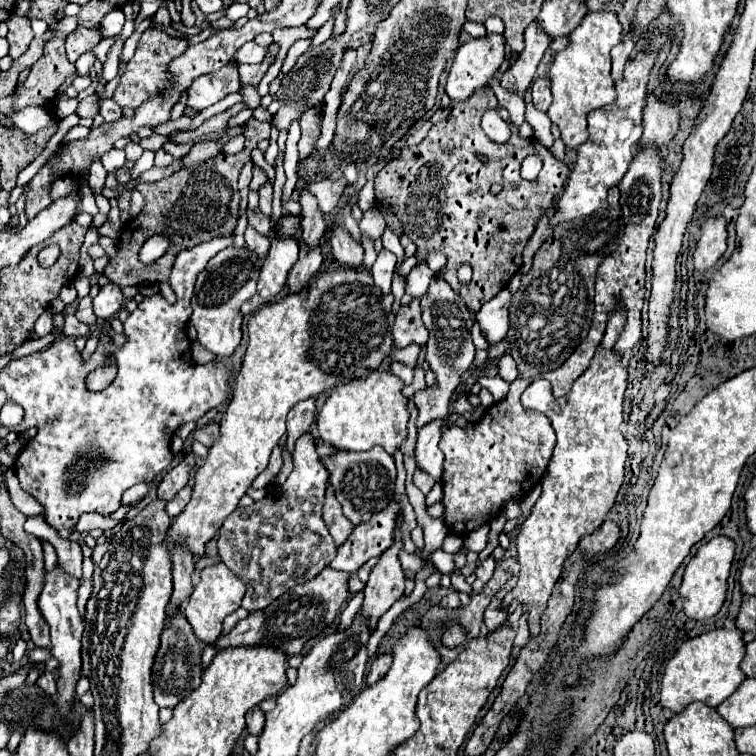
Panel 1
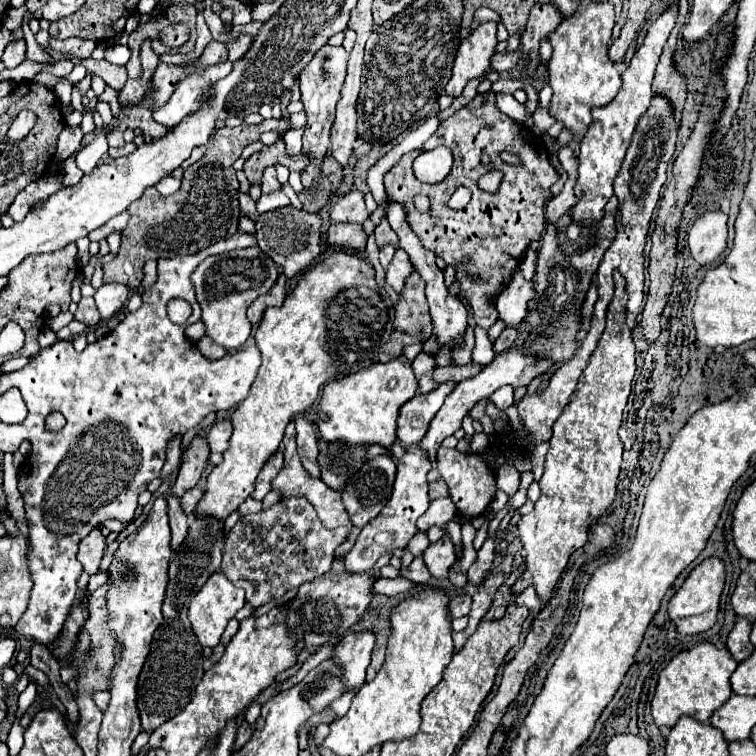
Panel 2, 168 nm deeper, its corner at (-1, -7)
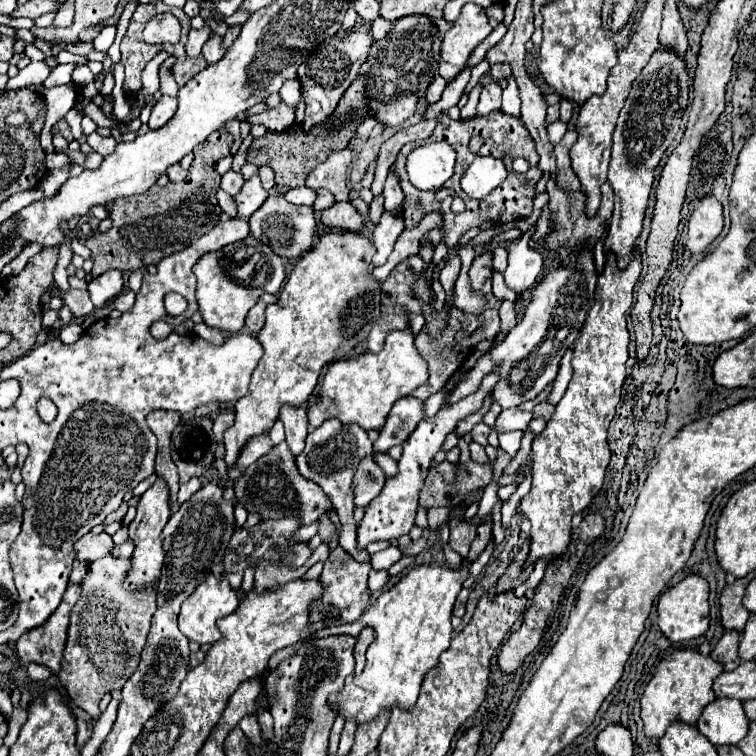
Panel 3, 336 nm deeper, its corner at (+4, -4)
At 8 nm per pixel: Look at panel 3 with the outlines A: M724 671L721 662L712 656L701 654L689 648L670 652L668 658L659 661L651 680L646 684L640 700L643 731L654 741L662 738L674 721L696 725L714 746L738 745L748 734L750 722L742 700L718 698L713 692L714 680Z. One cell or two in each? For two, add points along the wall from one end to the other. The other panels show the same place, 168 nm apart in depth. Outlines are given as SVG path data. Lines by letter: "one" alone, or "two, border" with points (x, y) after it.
A: two, border (717, 697), (701, 712), (696, 724)

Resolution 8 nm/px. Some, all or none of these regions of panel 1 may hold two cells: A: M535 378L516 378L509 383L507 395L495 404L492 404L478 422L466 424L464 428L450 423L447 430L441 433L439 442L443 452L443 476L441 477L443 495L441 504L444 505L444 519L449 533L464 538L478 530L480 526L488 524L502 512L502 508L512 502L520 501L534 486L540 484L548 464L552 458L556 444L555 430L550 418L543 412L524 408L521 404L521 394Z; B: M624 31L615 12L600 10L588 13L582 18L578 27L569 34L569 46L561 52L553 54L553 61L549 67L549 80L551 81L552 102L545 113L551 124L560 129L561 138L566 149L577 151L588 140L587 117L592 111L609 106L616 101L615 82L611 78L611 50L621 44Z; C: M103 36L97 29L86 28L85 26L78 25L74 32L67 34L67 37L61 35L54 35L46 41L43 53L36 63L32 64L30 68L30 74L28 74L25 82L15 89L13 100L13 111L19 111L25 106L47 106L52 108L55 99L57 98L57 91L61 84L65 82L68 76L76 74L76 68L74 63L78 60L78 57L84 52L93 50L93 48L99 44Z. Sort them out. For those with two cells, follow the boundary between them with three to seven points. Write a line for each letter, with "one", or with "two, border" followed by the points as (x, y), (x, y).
A: one
B: one
C: two, border (66, 37), (64, 44), (65, 53), (67, 58), (73, 63)

